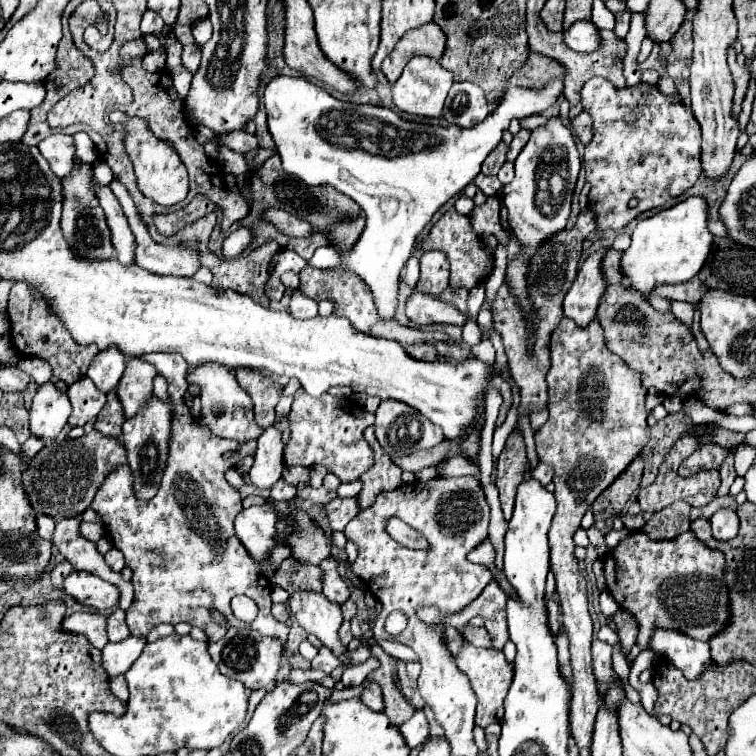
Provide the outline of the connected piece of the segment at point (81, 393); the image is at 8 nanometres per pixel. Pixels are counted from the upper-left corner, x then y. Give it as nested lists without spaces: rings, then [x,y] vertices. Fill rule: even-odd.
[[[86,376],[68,387],[68,397],[74,409],[68,419],[70,427],[86,425],[106,403],[106,393],[100,393],[100,389],[96,389],[96,385],[92,385],[92,380]]]

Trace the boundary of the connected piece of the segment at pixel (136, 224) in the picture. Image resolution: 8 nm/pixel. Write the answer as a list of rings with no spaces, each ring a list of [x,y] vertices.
[[[113,179],[109,187],[120,202],[128,223],[130,223],[132,233],[136,235],[136,243],[138,243],[138,247],[136,247],[136,265],[140,265],[142,269],[146,269],[150,273],[156,273],[156,275],[178,275],[178,277],[192,277],[200,269],[200,251],[198,249],[192,249],[192,247],[188,247],[184,243],[178,243],[178,245],[160,245],[160,243],[152,241],[152,237],[148,235],[146,227],[142,225],[134,202],[124,185],[117,179]]]

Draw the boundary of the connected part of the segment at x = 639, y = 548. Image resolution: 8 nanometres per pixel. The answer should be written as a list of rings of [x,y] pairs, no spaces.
[[[636,531],[604,559],[608,591],[622,609],[638,619],[640,649],[648,649],[654,627],[678,629],[700,641],[708,641],[718,633],[728,619],[728,589],[722,571],[724,553],[704,545],[692,531],[664,541],[654,541]]]

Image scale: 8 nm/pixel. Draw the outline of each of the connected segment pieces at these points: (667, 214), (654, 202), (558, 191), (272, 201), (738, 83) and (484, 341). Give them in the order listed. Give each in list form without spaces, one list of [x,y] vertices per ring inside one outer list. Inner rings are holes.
[[[688,197],[670,209],[638,221],[632,231],[632,245],[622,255],[622,269],[630,279],[628,285],[646,297],[658,283],[684,283],[698,275],[714,243],[714,235],[708,231],[708,211],[704,197]]]
[[[592,77],[590,81],[586,81],[586,85],[582,87],[580,91],[582,95],[582,105],[584,105],[584,111],[592,115],[592,131],[594,131],[594,137],[592,141],[586,145],[584,149],[584,169],[586,169],[586,181],[592,185],[590,189],[590,195],[588,195],[588,207],[596,213],[596,231],[606,231],[606,229],[622,229],[624,225],[628,225],[634,217],[638,217],[640,213],[648,211],[648,209],[654,209],[654,207],[660,207],[664,205],[668,199],[674,199],[678,195],[682,195],[684,191],[688,191],[700,177],[702,173],[702,165],[700,165],[700,125],[696,125],[696,119],[692,115],[692,111],[688,111],[680,99],[672,99],[672,97],[664,97],[658,93],[658,89],[654,85],[646,85],[646,83],[640,83],[640,85],[634,85],[634,87],[624,87],[624,89],[616,89],[610,85],[610,81],[602,79],[602,77]],[[632,197],[638,197],[640,203],[638,203],[638,209],[632,209],[628,207],[628,201]]]
[[[548,119],[546,125],[536,127],[530,135],[530,141],[520,151],[518,159],[514,161],[516,175],[510,185],[502,189],[502,201],[508,209],[510,229],[518,235],[520,243],[524,245],[522,255],[510,261],[506,269],[506,281],[512,287],[512,293],[518,297],[518,303],[524,311],[532,307],[526,291],[526,273],[528,273],[528,259],[536,253],[542,241],[546,241],[552,233],[566,227],[572,203],[572,191],[576,187],[578,171],[580,171],[580,157],[576,151],[576,143],[572,141],[570,129],[560,119]]]
[[[266,159],[260,169],[252,171],[248,175],[248,183],[252,189],[254,203],[252,203],[250,215],[246,217],[246,221],[242,219],[240,225],[252,225],[256,221],[256,215],[260,215],[260,211],[264,211],[268,207],[280,207],[284,211],[294,211],[298,217],[306,219],[312,225],[312,229],[316,229],[316,233],[312,233],[312,237],[284,237],[284,233],[280,233],[276,229],[264,229],[264,239],[268,239],[268,237],[276,239],[282,249],[294,249],[302,259],[310,259],[312,253],[316,251],[316,247],[332,245],[328,241],[328,233],[324,235],[324,229],[328,229],[328,225],[332,225],[332,221],[344,221],[344,217],[356,217],[356,213],[362,213],[360,205],[356,205],[356,201],[352,201],[350,197],[344,197],[344,193],[340,193],[338,189],[332,189],[330,185],[308,187],[298,177],[284,173],[280,159]]]
[[[732,47],[728,51],[728,67],[730,67],[732,79],[734,79],[734,109],[732,109],[732,117],[738,119],[740,111],[742,111],[742,101],[744,101],[746,91],[748,91],[750,73],[748,73],[748,69],[738,67],[738,63],[736,63],[736,51]]]
[[[482,335],[480,343],[472,347],[472,353],[478,359],[484,359],[484,363],[488,363],[490,365],[490,371],[492,371],[494,365],[494,347],[492,347],[492,343],[490,343],[490,339],[486,335]]]

